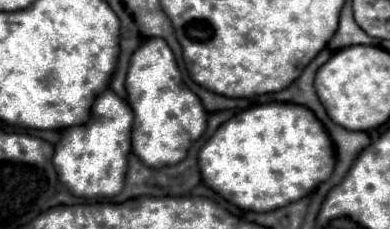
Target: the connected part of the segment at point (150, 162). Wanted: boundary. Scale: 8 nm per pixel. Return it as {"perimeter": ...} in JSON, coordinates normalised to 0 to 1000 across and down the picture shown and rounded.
{"perimeter":[[[374,170],[333,249],[323,319],[328,459],[344,485],[338,546],[338,668],[379,729],[451,721],[477,686],[487,633],[528,563],[528,485],[503,415],[462,362],[462,310],[441,214],[421,170]]]}

